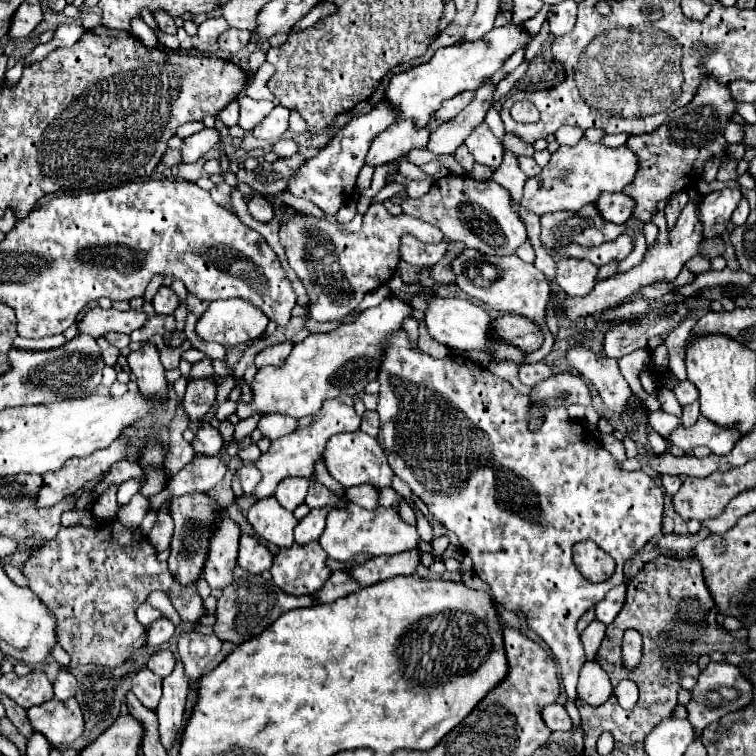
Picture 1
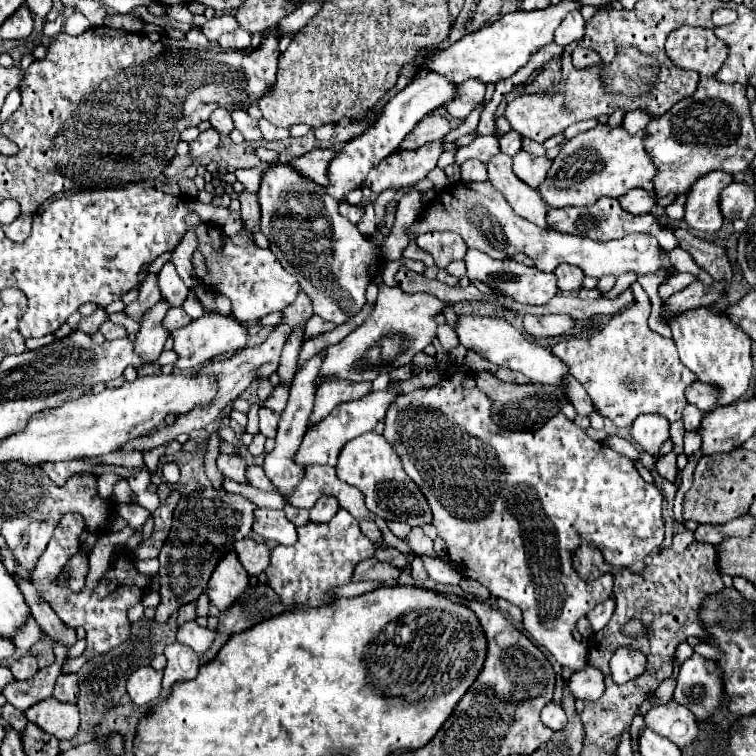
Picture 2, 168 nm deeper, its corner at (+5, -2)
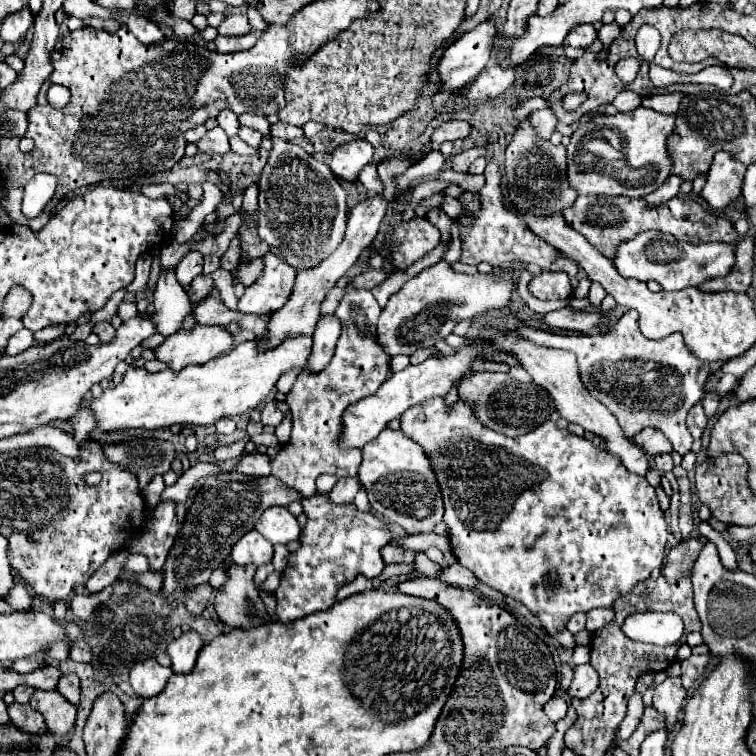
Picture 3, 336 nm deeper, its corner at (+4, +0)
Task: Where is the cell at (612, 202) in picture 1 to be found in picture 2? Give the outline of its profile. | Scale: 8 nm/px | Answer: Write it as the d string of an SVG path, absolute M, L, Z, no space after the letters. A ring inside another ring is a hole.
M632 190L618 200L622 208L626 208L630 214L646 214L658 204L658 196L648 190Z

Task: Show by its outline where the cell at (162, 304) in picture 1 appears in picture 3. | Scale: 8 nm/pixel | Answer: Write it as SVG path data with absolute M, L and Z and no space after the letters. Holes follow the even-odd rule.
M189 252L181 258L181 262L175 266L175 278L177 282L187 288L195 276L203 272L203 256L199 252Z

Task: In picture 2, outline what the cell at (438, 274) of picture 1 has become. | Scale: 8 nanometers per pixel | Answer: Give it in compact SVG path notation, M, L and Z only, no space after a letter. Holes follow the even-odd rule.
M428 232L418 236L418 246L432 254L438 268L446 268L452 260L462 260L466 256L466 244L458 234L450 232Z

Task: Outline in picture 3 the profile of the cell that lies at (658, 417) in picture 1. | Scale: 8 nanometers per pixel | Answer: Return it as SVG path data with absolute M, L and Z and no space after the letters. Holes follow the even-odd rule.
M645 428L645 430L641 430L639 434L633 436L633 442L637 446L641 446L651 456L657 456L657 454L673 450L671 442L667 442L667 436L663 432L659 432L659 428Z

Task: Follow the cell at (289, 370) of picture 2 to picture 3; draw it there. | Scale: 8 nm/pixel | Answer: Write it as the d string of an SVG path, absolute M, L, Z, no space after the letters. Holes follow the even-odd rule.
M285 414L283 422L275 428L275 436L279 442L287 442L289 434L291 434L291 414Z

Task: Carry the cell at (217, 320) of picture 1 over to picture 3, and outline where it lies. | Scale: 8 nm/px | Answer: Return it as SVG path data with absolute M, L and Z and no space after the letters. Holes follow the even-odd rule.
M195 326L191 330L177 330L175 334L167 336L161 346L155 348L155 356L159 362L165 362L171 370L181 370L189 364L205 364L233 348L233 334L221 326Z

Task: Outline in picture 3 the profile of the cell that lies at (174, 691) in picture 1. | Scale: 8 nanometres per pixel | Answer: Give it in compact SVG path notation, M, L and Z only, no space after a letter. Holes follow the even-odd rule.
M183 632L177 640L167 646L167 654L171 658L171 670L175 674L189 674L195 668L199 650L203 640L197 632Z

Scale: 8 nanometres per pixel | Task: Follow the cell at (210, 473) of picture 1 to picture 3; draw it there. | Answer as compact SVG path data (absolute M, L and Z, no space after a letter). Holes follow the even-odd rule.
M243 454L237 460L235 470L241 472L241 474L247 474L247 476L253 476L253 478L267 476L271 472L269 456L267 454Z

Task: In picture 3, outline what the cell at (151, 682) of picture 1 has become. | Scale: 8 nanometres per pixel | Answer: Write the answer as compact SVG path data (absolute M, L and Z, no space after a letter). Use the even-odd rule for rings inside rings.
M145 660L131 668L131 686L137 696L153 698L165 688L171 674L171 668L165 668L155 660Z

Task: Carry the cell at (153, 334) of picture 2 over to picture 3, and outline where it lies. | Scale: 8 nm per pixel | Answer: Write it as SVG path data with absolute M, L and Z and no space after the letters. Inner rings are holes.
M169 270L167 274L161 274L151 314L151 322L155 322L157 334L175 334L191 310L193 306L185 288L175 282L175 272Z

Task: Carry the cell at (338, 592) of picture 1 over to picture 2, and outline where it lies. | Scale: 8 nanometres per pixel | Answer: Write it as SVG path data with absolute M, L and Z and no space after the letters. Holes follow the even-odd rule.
M368 558L362 560L362 564L358 564L356 572L354 572L354 582L360 580L384 580L384 582L394 582L398 580L400 570L396 566L392 566L390 562L380 562L376 558Z

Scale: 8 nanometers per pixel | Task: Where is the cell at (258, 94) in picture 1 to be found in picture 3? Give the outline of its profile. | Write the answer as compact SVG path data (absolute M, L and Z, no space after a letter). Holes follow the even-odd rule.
M221 110L219 116L217 116L217 122L219 122L219 126L221 126L229 136L237 136L239 120L237 120L237 116L235 116L231 110Z

